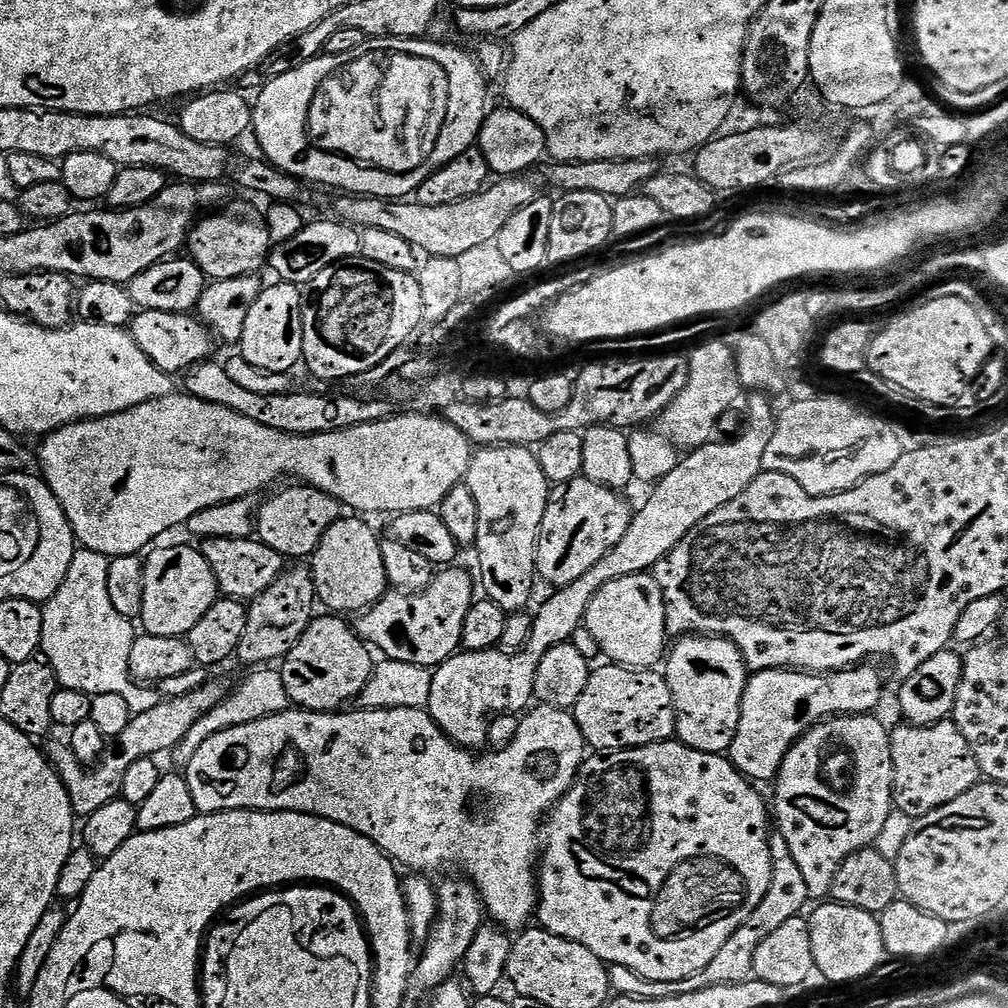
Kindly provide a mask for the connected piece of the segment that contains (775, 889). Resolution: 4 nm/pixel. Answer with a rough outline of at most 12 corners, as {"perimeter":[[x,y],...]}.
{"perimeter":[[784,837],[772,842],[766,898],[718,950],[678,982],[611,965],[612,989],[674,998],[754,976],[758,946],[810,904],[806,878]]}

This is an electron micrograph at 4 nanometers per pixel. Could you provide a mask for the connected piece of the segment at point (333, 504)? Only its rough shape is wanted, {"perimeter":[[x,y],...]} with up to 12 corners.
{"perimeter":[[320,488],[278,493],[254,532],[280,556],[308,558],[342,518]]}

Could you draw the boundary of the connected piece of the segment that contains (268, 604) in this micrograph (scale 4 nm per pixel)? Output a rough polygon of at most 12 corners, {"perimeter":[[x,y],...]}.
{"perimeter":[[312,568],[251,601],[235,659],[272,666],[312,625]]}

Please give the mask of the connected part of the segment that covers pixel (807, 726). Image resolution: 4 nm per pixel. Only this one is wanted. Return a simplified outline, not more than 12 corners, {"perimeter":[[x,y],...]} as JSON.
{"perimeter":[[872,666],[752,672],[730,759],[775,781],[833,716],[877,711]]}

